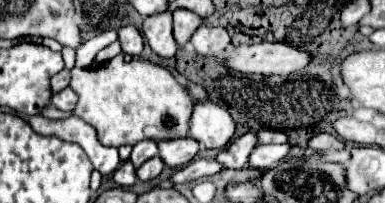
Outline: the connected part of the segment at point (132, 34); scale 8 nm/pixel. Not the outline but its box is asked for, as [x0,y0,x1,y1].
[119,26,143,56]

